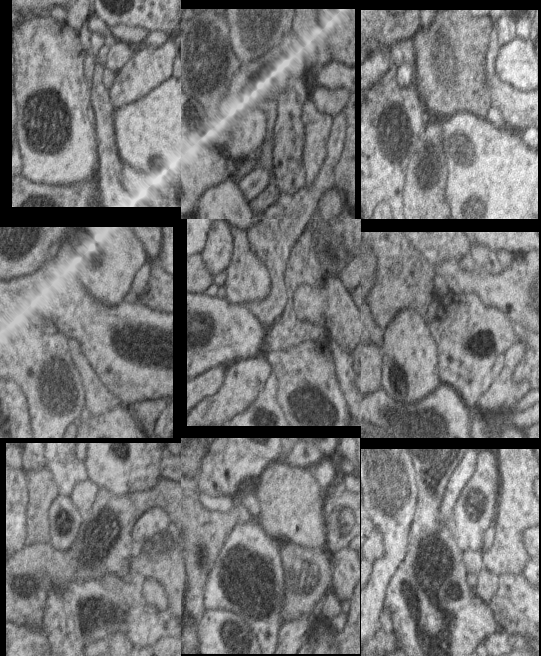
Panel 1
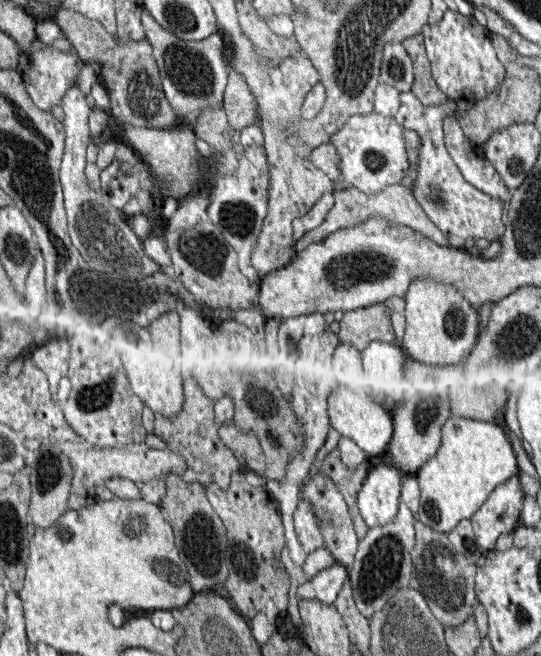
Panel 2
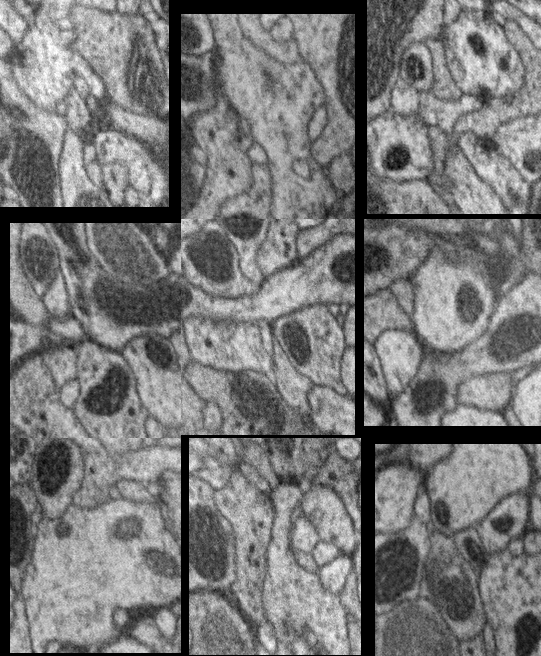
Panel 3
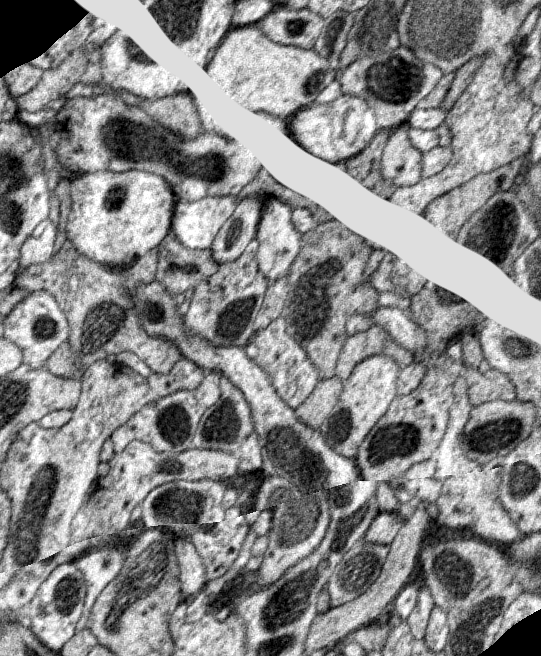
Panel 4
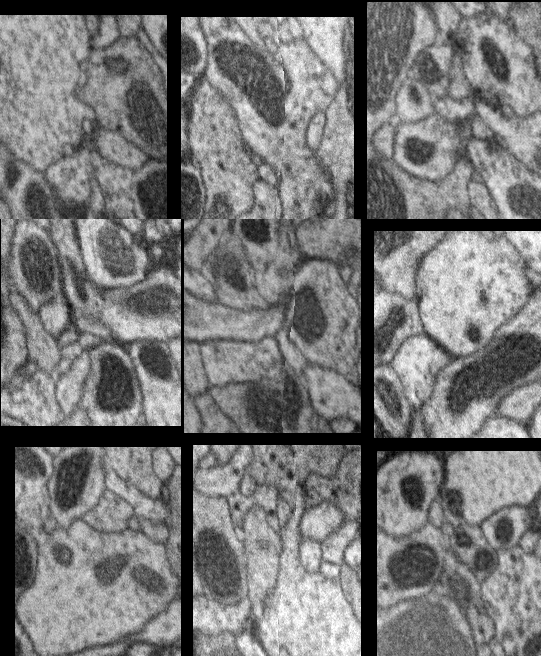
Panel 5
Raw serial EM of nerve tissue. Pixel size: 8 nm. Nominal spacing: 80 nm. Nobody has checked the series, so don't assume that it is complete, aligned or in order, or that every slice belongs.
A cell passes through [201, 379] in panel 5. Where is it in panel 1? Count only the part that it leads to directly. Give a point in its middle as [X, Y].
[364, 375]

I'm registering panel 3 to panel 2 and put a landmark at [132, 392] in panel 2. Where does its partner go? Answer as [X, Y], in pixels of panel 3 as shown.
[134, 395]

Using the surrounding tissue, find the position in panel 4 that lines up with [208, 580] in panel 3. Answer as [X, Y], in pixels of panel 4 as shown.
[520, 215]

